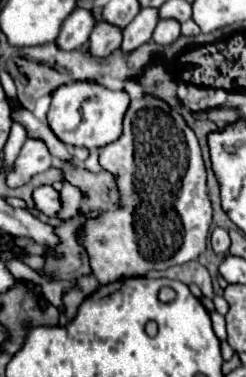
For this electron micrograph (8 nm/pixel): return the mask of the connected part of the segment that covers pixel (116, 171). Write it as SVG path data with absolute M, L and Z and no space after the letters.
M156 96L134 98L124 116L122 136L102 148L100 164L110 174L114 174L122 196L120 210L102 212L96 220L88 220L84 228L84 248L90 254L92 272L100 284L110 284L120 278L144 276L148 270L166 270L174 264L194 260L206 250L212 224L212 206L206 192L206 166L196 134L186 124L184 116L172 110L166 100Z

